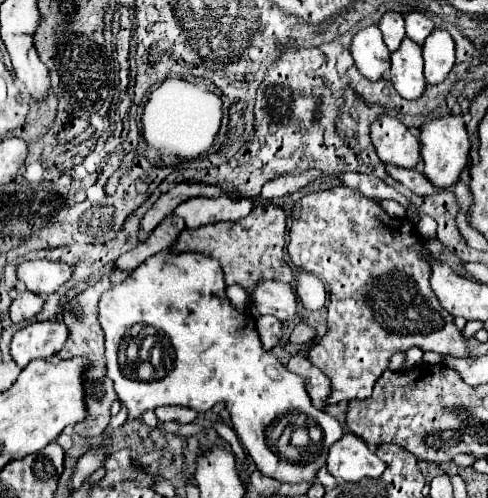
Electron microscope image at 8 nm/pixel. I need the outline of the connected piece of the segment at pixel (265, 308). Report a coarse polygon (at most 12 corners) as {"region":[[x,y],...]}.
{"region":[[259,280],[251,300],[259,314],[297,322],[295,294],[285,282]]}

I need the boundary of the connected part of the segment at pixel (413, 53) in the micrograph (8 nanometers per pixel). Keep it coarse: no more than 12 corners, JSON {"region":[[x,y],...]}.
{"region":[[405,38],[391,52],[391,84],[407,100],[427,86],[421,46]]}

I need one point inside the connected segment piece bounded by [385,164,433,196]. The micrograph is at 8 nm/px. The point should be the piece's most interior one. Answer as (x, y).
(410, 178)

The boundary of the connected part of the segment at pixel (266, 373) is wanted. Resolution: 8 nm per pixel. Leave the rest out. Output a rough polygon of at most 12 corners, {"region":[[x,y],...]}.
{"region":[[163,250],[101,296],[127,422],[223,402],[257,470],[315,482],[345,434]]}

